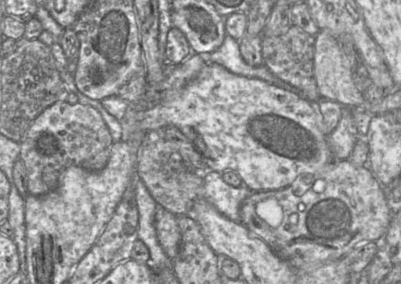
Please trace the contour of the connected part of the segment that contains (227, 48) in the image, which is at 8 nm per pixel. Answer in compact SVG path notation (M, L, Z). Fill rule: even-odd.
M225 34L224 41L219 49L212 53L197 55L200 55L206 63L219 64L233 74L249 78L259 78L277 87L303 96L301 91L278 79L264 64L258 67L248 65L240 54L239 42L228 34Z

